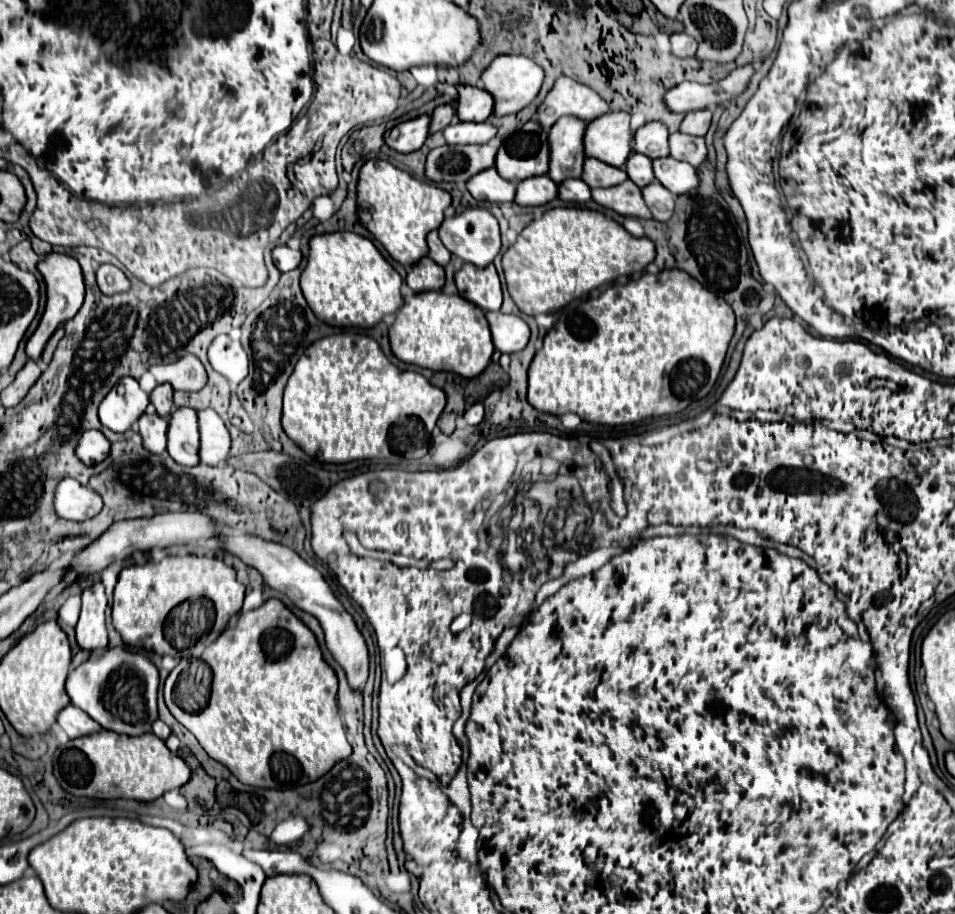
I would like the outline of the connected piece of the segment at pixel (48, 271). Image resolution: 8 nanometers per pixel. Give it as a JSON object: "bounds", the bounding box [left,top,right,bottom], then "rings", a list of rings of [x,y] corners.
{"bounds":[26,253,86,361],"rings":[[[50,253],[48,259],[40,261],[38,263],[38,271],[44,275],[44,281],[46,281],[46,295],[48,295],[48,301],[46,301],[46,311],[42,315],[42,321],[38,325],[38,329],[34,331],[34,335],[28,339],[26,343],[26,355],[34,361],[40,361],[42,357],[42,351],[50,339],[50,335],[56,331],[58,325],[62,325],[64,321],[72,319],[78,309],[82,307],[84,303],[84,293],[86,293],[86,285],[84,285],[84,275],[82,275],[82,269],[78,265],[78,261],[74,257],[68,257],[68,255],[60,255],[60,253]]]}

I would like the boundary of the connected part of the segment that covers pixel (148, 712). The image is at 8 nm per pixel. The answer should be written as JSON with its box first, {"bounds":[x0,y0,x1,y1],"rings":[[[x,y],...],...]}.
{"bounds":[66,647,158,735],"rings":[[[108,647],[100,657],[92,655],[78,665],[66,679],[66,693],[76,707],[114,733],[144,735],[152,731],[152,723],[158,719],[158,669],[148,657],[126,647]]]}

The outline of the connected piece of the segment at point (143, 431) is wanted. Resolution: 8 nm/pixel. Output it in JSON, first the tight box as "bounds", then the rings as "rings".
{"bounds":[138,413,168,453],"rings":[[[144,413],[138,419],[138,431],[144,439],[144,447],[150,453],[166,453],[166,445],[168,445],[168,419],[158,417],[156,413]]]}

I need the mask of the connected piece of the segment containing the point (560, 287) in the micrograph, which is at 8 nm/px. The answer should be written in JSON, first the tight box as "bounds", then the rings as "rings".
{"bounds":[502,207,654,315],"rings":[[[562,207],[550,209],[540,219],[532,221],[528,227],[522,229],[516,243],[504,253],[502,269],[506,277],[508,291],[518,305],[518,309],[526,315],[538,313],[552,313],[568,305],[574,297],[582,297],[600,285],[614,281],[620,275],[632,275],[636,271],[644,271],[648,263],[654,261],[654,243],[646,237],[632,237],[622,225],[616,221],[608,221],[600,211],[578,209],[578,207]]]}

